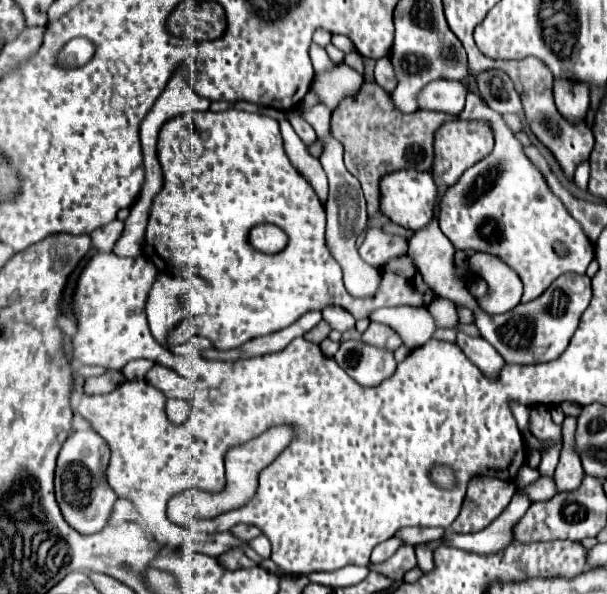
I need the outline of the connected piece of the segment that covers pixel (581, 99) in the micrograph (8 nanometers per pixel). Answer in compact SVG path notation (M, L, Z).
M553 80L553 98L557 110L569 122L581 122L589 108L589 86L571 84L571 80Z

